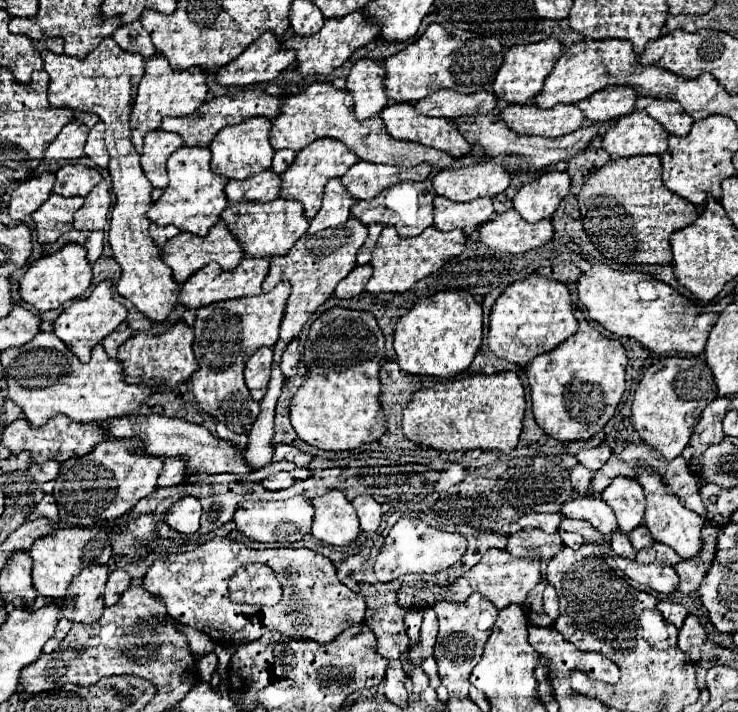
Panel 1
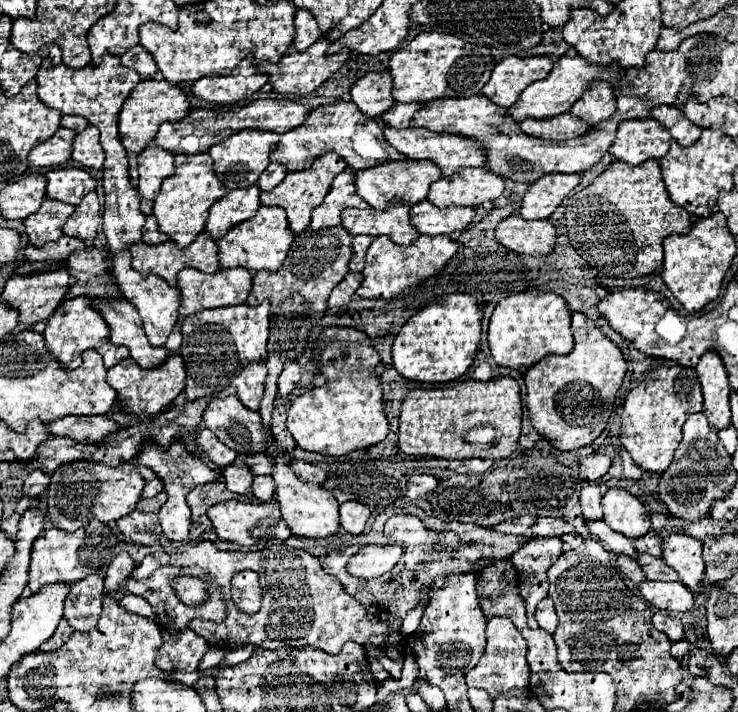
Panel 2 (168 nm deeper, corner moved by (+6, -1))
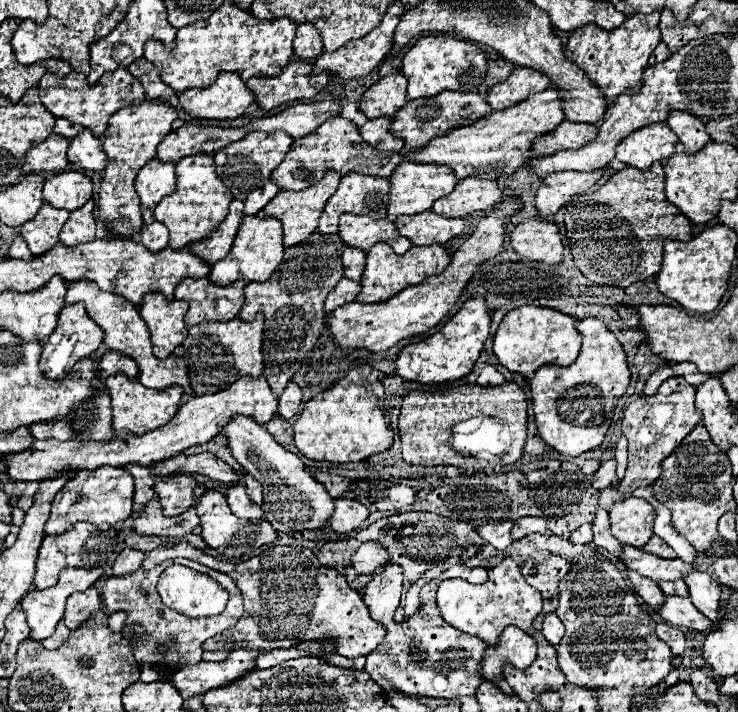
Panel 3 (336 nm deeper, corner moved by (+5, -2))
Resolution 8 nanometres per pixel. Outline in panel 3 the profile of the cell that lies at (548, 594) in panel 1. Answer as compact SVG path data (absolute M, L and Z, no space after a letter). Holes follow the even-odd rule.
M548 613L548 615L544 617L542 635L544 635L552 645L556 645L556 643L562 639L562 635L564 635L564 625L562 625L562 621L558 619L556 613Z

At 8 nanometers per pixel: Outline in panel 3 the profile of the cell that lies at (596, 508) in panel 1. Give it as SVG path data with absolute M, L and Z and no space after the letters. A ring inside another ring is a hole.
M622 545L620 561L644 577L650 577L652 581L676 581L684 579L694 567L690 563L684 563L682 559L660 559L656 555L650 555L642 549L636 549L632 545Z

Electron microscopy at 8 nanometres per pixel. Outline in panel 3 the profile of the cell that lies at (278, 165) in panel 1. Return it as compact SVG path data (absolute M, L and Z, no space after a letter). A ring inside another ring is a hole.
M268 179L264 187L254 189L254 191L248 195L248 199L246 199L246 215L256 215L260 209L264 209L264 205L266 205L278 191L280 191L280 187L278 187L272 179Z

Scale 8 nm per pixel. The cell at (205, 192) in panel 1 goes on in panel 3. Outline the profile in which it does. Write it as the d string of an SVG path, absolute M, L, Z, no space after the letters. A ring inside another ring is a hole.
M198 153L198 155L180 159L176 163L176 177L178 177L176 191L166 195L156 205L154 217L156 217L156 221L160 221L168 227L170 247L182 249L194 241L208 237L216 229L216 225L228 215L232 193L224 187L224 183L216 175L212 155L206 155L206 153Z

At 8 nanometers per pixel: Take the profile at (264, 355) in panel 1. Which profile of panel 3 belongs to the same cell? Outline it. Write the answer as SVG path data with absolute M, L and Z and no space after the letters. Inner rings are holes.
M244 375L236 383L232 383L230 387L218 393L190 397L184 405L180 405L178 413L166 425L152 429L144 435L128 435L126 439L120 439L118 435L114 435L110 441L56 441L56 439L34 441L26 451L6 455L4 459L8 463L8 475L16 481L56 479L58 475L68 471L80 471L80 469L92 471L104 465L126 467L134 463L134 465L144 465L150 469L156 463L170 459L172 455L178 455L192 445L202 445L204 441L210 441L212 437L220 433L222 425L226 425L232 415L248 415L260 425L264 425L266 421L274 417L276 405L278 405L278 399L272 395L264 375L260 377Z

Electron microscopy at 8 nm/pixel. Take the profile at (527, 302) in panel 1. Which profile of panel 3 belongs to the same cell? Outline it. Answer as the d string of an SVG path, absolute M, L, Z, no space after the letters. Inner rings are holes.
M522 305L504 315L494 335L494 355L498 361L512 373L524 377L532 375L542 365L560 365L566 367L576 361L580 353L580 333L574 327L574 319L562 311L548 307Z

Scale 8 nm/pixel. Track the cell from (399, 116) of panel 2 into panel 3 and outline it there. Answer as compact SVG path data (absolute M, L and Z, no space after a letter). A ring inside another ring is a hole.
M380 117L380 119L370 119L360 127L360 135L364 141L368 141L370 145L376 145L378 149L384 151L402 151L404 141L398 139L392 131L392 117Z

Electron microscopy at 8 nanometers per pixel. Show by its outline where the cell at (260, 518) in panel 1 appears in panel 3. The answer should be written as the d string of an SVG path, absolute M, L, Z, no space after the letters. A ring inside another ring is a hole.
M210 489L210 491L206 491L200 497L200 501L196 503L196 511L200 515L200 525L202 525L204 541L210 547L218 549L224 557L244 557L244 555L252 553L252 547L262 547L262 545L274 543L278 539L278 531L266 519L256 519L256 521L238 519L228 509L226 497L220 491L216 491L216 489Z

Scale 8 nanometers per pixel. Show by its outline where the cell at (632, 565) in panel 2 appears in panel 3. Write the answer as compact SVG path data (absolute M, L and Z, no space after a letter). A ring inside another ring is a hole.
M628 571L628 579L632 581L636 593L650 605L650 607L658 607L664 603L664 593L660 593L660 587L654 581L648 581L648 577L636 573L636 571Z

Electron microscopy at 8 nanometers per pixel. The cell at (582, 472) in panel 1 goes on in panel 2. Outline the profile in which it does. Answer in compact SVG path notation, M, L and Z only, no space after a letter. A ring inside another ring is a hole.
M585 482L581 490L581 508L587 520L603 520L601 488L597 482Z

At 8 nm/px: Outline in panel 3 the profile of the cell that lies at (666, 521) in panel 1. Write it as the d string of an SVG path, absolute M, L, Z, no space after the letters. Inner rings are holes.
M694 569L692 573L688 573L688 577L684 577L684 583L690 589L690 599L692 599L694 607L700 609L706 617L710 617L716 623L718 621L720 595L722 595L720 585L700 569Z

